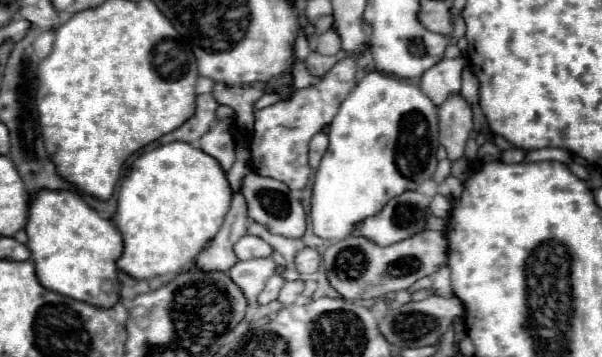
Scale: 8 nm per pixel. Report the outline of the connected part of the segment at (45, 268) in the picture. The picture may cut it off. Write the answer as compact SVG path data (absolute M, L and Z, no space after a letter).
M41 190L39 194L35 194L33 196L33 200L31 200L31 206L29 206L29 222L27 222L27 234L29 234L29 250L31 250L31 260L35 262L35 268L37 268L37 278L41 280L41 284L45 286L45 288L49 288L51 292L57 292L57 294L63 294L63 296L73 296L75 300L81 300L81 302L85 302L85 304L93 304L93 306L97 306L97 308L111 308L113 304L117 304L119 302L119 294L117 292L113 292L113 294L105 294L103 290L101 290L101 284L103 284L103 280L105 278L109 278L109 280L113 280L115 284L119 284L119 280L117 280L117 260L121 258L121 254L123 254L123 238L121 238L121 234L119 234L119 230L115 228L115 224L111 222L111 220L105 220L105 218L101 218L91 206L87 206L85 202L83 202L83 198L81 196L77 196L77 194L73 194L73 192L51 192L51 190Z

